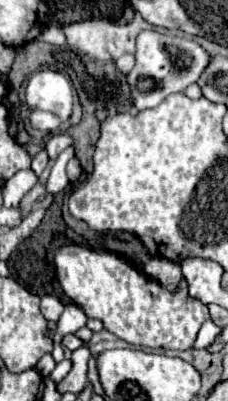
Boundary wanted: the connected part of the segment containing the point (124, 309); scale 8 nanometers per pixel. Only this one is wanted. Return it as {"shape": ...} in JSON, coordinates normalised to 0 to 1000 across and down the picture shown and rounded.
{"shape":[[[307,606],[246,626],[237,661],[281,731],[360,766],[386,791],[439,796],[456,820],[570,860],[807,875],[842,865],[886,805],[921,796],[912,761],[825,736],[825,701],[807,691],[789,711],[746,726],[728,711],[570,661],[518,631],[430,631]]]}

